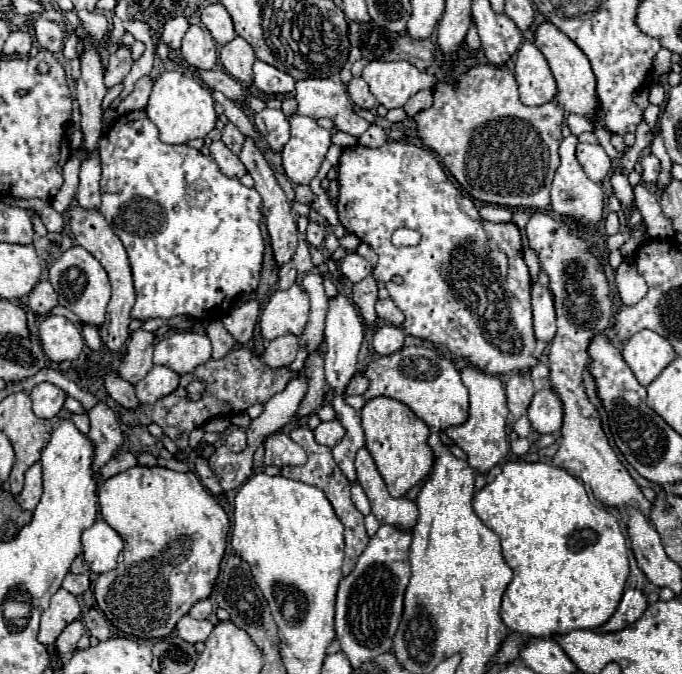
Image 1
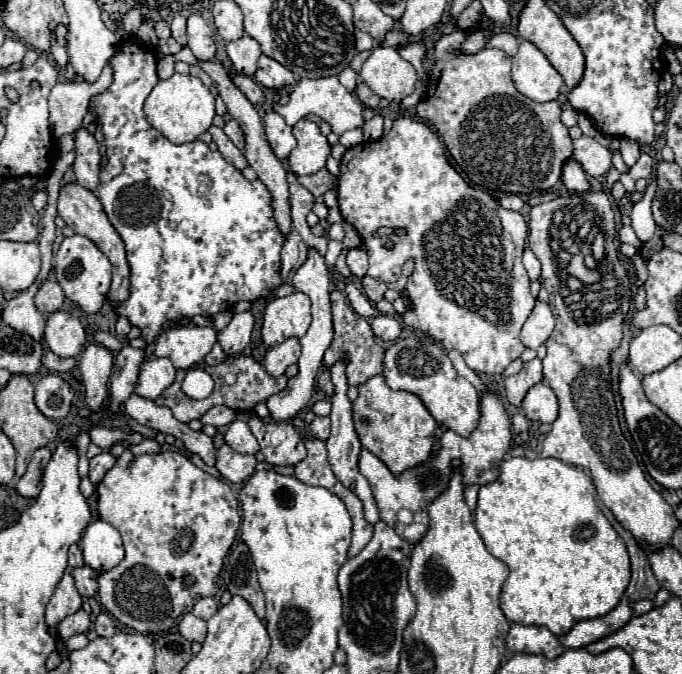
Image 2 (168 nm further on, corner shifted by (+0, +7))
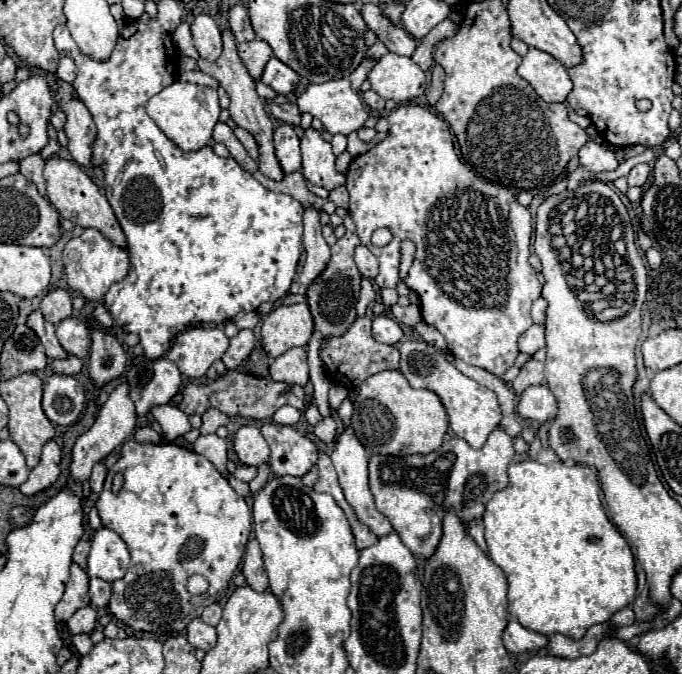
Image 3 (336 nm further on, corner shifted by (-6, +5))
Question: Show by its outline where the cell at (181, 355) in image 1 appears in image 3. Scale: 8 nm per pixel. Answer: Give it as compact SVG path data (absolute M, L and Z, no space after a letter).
M194 327L186 329L172 341L172 347L164 355L176 363L186 377L204 377L208 367L224 355L228 349L228 337L220 327Z

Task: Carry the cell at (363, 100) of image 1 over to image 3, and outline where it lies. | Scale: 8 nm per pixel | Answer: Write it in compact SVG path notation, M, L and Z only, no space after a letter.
M366 91L366 93L362 93L362 97L364 97L364 101L366 101L366 105L368 105L370 109L374 109L374 111L382 111L382 109L384 109L384 99L382 99L378 93Z

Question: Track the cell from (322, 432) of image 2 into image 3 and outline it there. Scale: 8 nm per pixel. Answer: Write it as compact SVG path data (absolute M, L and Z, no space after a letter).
M332 417L322 419L322 421L314 427L314 435L316 435L320 441L324 441L324 443L334 441L336 433L338 433L338 425L336 425L336 421L334 421Z

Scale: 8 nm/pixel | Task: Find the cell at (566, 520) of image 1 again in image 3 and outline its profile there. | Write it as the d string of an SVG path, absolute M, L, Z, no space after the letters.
M547 448L540 451L537 459L512 463L508 477L508 487L490 497L482 519L488 555L508 579L510 617L542 635L562 633L570 639L580 639L590 625L608 623L616 611L630 605L636 597L634 555L604 513L596 469L573 462L562 463Z

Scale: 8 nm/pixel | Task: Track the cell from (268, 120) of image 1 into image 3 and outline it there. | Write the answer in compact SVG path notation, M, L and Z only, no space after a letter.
M280 125L274 131L274 147L276 147L276 157L284 169L284 173L300 171L300 139L292 125Z

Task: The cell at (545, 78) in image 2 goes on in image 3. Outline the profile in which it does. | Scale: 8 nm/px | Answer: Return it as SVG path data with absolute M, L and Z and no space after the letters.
M530 47L530 51L522 57L518 75L526 79L546 103L564 103L572 89L566 67L552 55L534 47Z

